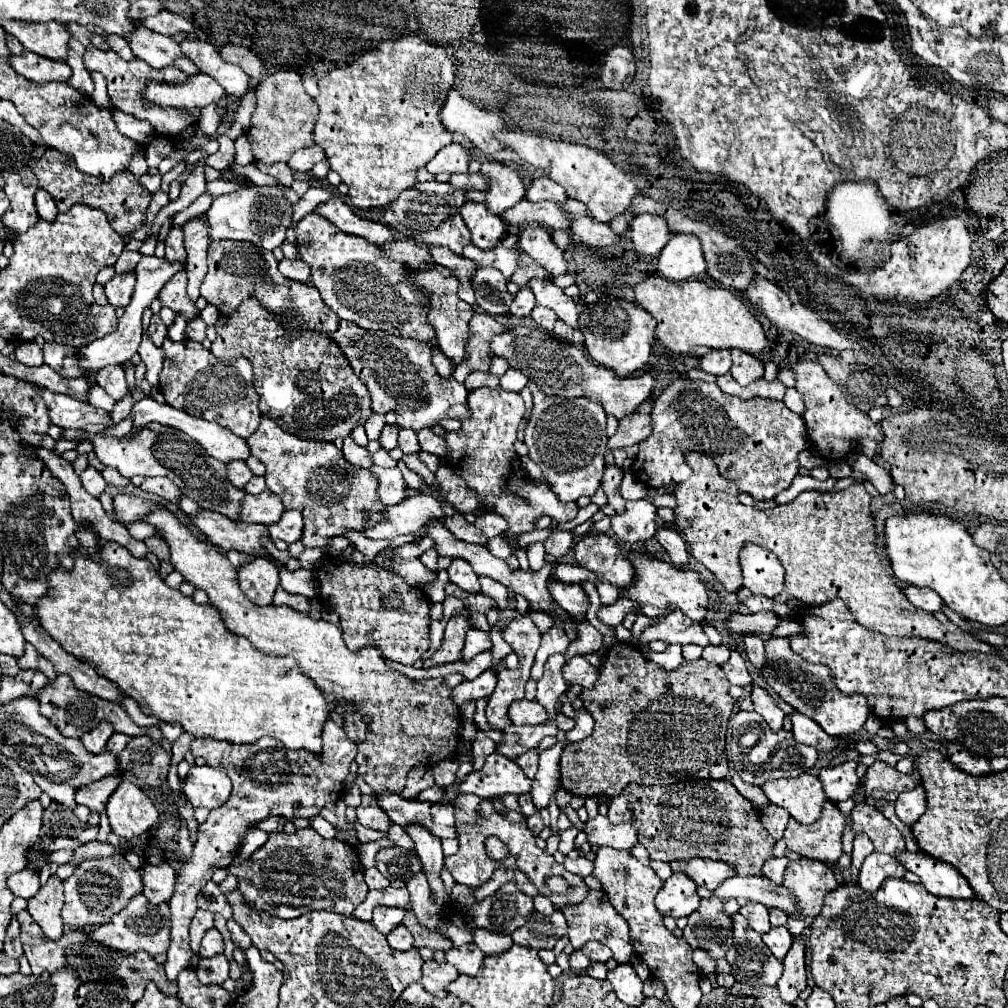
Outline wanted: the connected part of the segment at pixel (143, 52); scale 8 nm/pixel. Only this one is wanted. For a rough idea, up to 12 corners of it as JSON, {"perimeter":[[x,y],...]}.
{"perimeter":[[133,28],[137,58],[157,70],[183,56],[173,38]]}

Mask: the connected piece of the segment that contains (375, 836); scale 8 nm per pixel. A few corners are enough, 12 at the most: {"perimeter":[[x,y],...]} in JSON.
{"perimeter":[[355,824],[361,844],[387,838],[385,832],[375,832]]}

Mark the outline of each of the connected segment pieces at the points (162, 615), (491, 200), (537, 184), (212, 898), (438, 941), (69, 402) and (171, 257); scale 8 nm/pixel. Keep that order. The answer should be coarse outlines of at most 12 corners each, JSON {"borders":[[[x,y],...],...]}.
{"borders":[[[117,542],[37,600],[141,712],[321,752],[333,710]],[[499,162],[481,166],[491,180],[487,208],[495,214],[525,198],[519,174]],[[537,178],[527,188],[531,202],[565,202],[565,190],[551,178]],[[209,881],[198,908],[232,918],[232,908],[218,884]],[[407,912],[401,924],[411,930],[415,948],[443,950],[451,948],[447,938],[425,930]],[[41,388],[51,424],[111,424],[111,414]],[[171,228],[165,238],[167,262],[185,266],[183,230]]]}

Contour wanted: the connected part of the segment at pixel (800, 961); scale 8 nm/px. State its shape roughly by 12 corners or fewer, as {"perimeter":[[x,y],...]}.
{"perimeter":[[793,938],[777,990],[793,1004],[807,988],[805,942]]}

